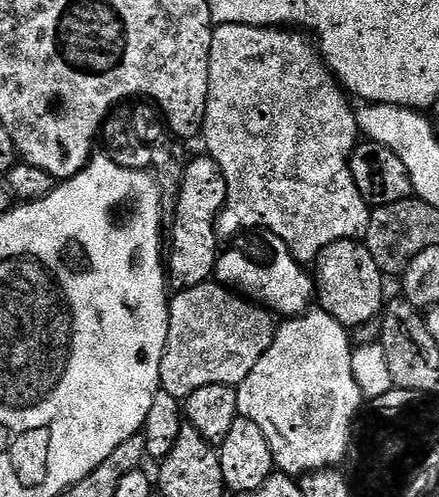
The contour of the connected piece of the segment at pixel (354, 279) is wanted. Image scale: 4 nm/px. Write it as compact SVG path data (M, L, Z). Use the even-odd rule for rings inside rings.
M359 240L330 243L316 256L314 268L316 268L316 271L314 270L315 300L319 308L329 313L340 325L367 326L367 321L375 316L376 319L385 308L384 282L386 282L386 277L380 273L366 245Z

